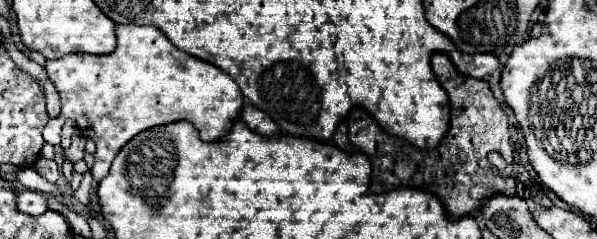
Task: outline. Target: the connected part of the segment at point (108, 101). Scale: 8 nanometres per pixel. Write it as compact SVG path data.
M117 25L117 47L107 55L73 53L47 61L45 69L61 95L61 113L43 129L43 139L57 145L63 123L73 123L97 145L93 179L99 183L119 153L119 149L137 133L155 125L187 119L201 133L203 141L221 139L233 119L239 117L243 97L239 85L221 73L217 65L197 59L175 45L155 25Z

